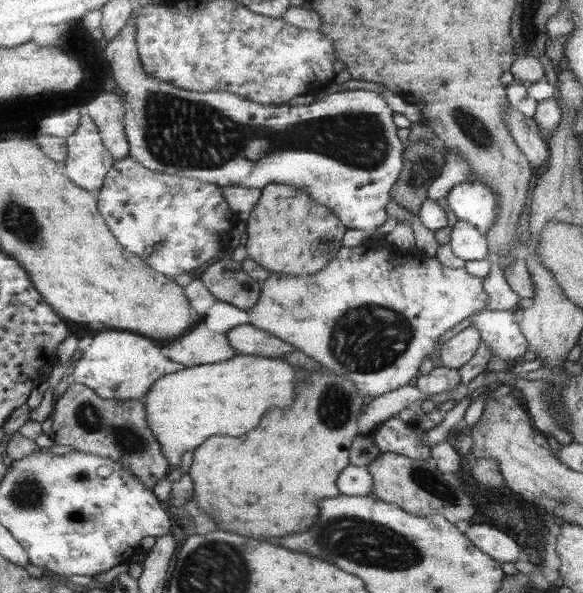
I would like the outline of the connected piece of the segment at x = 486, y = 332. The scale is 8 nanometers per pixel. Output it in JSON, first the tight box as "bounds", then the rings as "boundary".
{"bounds":[468,310,528,360],"boundary":[[[513,310],[479,311],[468,317],[469,327],[477,329],[480,341],[499,353],[501,360],[513,360],[527,350],[528,344],[513,319]]]}

